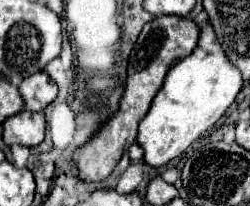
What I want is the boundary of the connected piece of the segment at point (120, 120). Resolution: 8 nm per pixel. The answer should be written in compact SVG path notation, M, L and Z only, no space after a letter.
M159 16L143 26L135 46L133 46L133 52L129 56L127 86L125 86L125 94L121 98L121 106L119 106L117 114L105 124L105 128L99 130L97 136L93 136L87 142L87 146L83 146L81 150L75 152L77 176L81 180L99 182L99 180L109 178L109 174L121 160L123 152L137 140L137 126L149 112L149 106L151 106L155 94L163 86L169 66L173 66L175 62L179 62L181 58L189 56L195 50L199 34L201 34L199 26L193 20L181 18L181 16Z

